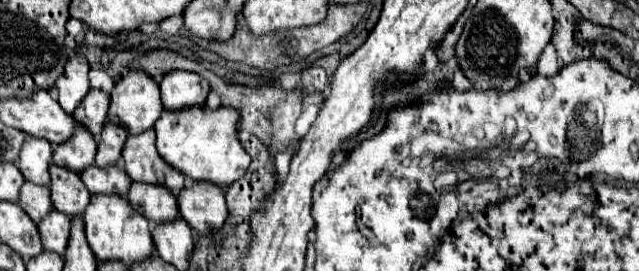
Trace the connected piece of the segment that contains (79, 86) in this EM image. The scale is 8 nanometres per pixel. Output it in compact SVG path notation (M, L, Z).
M77 52L67 60L63 76L55 82L55 88L59 90L59 104L67 114L73 114L73 110L89 92L87 72L89 72L87 58Z

